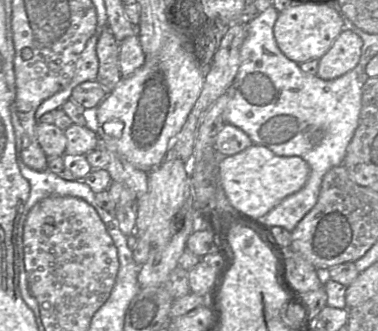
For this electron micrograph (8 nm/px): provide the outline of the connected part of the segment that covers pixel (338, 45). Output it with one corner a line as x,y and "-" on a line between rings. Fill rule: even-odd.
344,29
318,60
316,75
324,80
332,80
346,74
358,64
362,45
360,36

